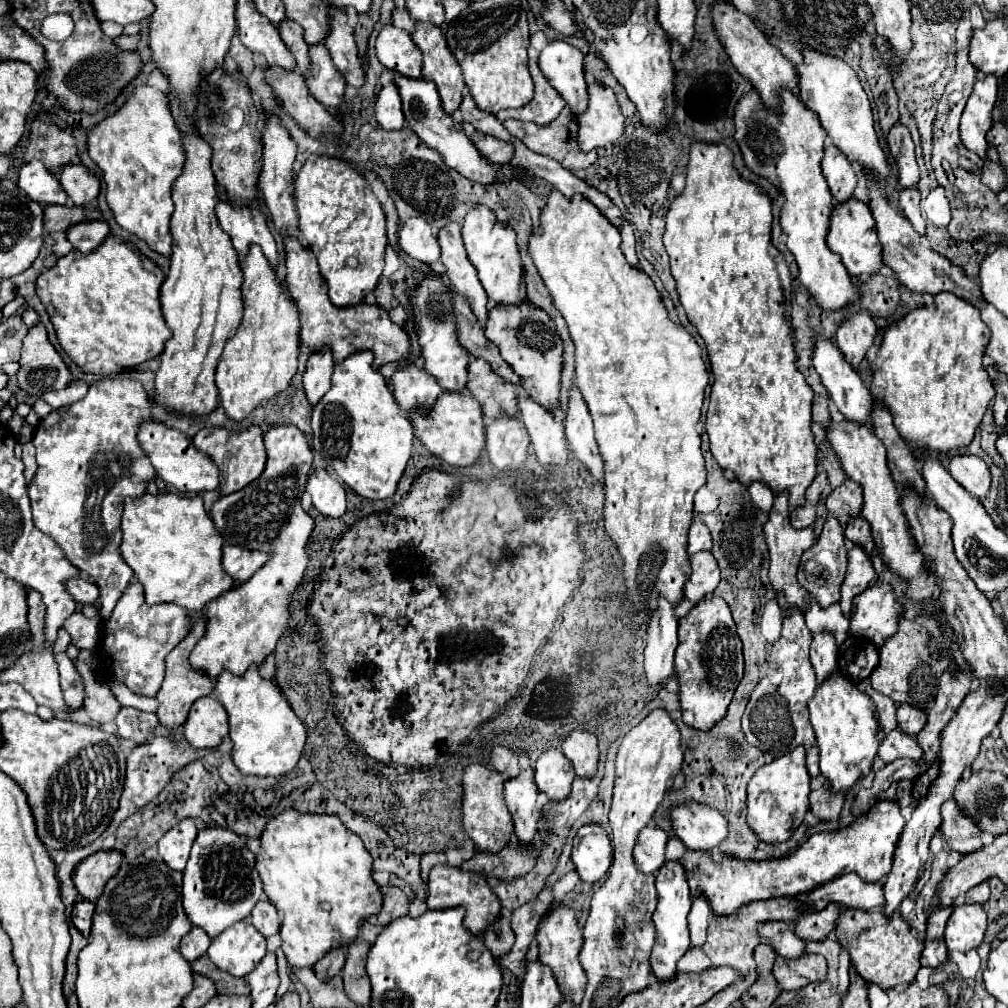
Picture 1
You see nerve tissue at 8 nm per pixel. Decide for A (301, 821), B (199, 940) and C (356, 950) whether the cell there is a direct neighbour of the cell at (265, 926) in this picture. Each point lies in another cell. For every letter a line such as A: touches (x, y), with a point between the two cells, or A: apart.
A: touches (277, 912)
B: apart
C: apart

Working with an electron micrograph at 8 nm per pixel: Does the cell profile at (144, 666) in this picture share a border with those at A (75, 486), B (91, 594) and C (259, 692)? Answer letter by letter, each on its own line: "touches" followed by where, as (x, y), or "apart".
A: touches (117, 602)
B: apart
C: apart

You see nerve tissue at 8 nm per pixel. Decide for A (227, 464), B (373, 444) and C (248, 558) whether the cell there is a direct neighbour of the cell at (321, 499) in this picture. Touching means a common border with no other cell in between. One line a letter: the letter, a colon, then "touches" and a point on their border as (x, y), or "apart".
A: apart
B: touches (337, 477)
C: apart

